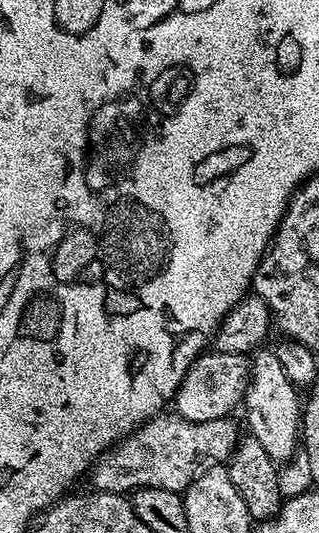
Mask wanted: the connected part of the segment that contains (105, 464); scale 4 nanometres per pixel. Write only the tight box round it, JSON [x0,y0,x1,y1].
[90,411,242,495]

